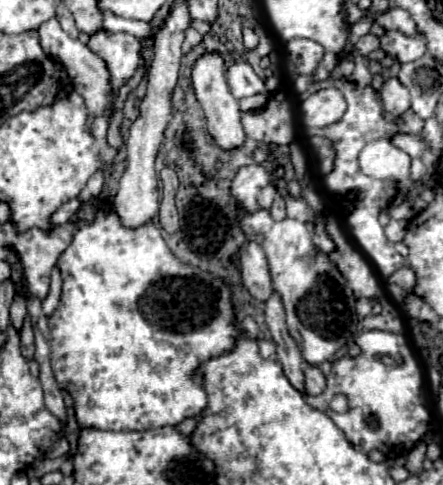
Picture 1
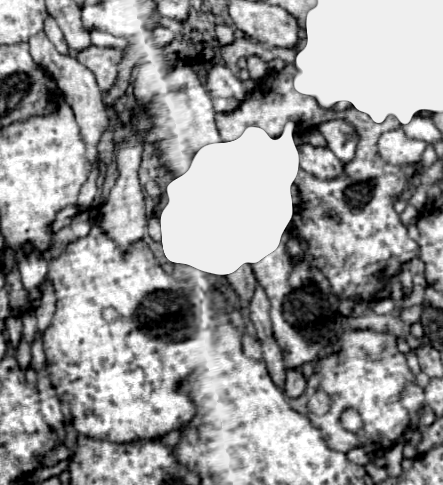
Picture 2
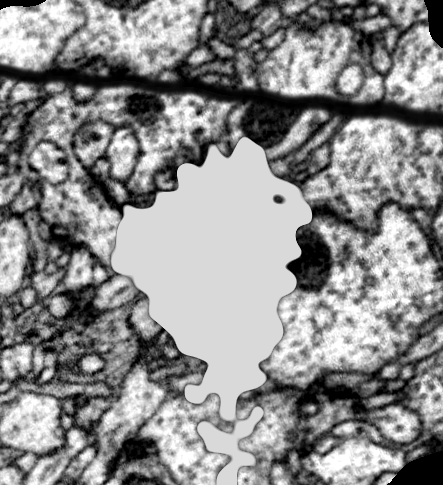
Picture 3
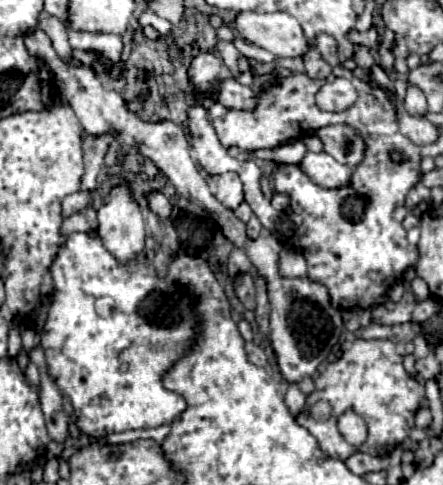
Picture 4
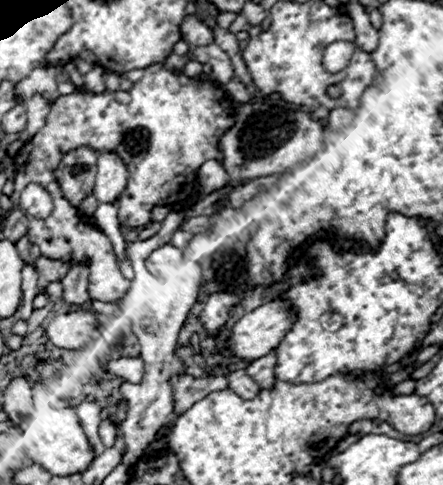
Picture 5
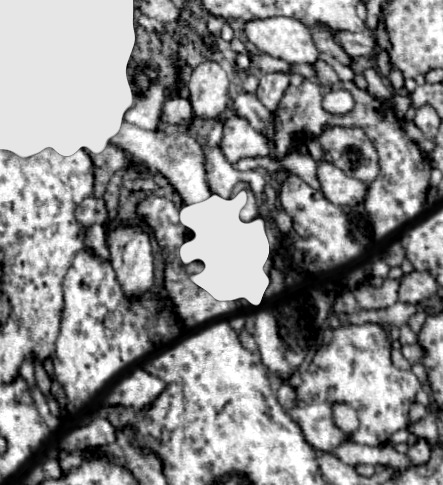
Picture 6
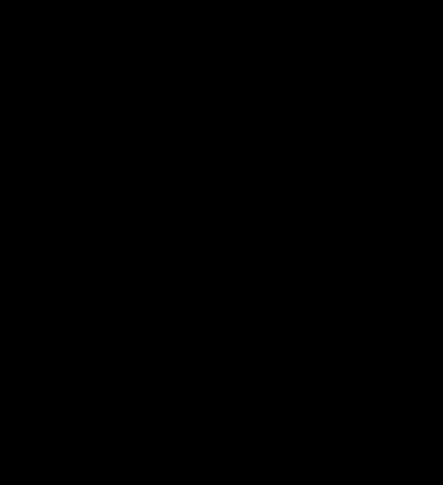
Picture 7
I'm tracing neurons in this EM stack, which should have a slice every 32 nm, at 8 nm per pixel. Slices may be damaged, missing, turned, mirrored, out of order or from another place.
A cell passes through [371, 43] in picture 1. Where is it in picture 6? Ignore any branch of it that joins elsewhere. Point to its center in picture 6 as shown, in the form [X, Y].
[356, 44]

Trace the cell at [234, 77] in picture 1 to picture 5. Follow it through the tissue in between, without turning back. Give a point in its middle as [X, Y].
[75, 287]

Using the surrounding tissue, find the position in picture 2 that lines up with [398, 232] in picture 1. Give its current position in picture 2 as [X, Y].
[412, 219]

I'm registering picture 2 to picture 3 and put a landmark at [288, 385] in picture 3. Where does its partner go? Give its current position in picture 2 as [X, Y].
[58, 260]

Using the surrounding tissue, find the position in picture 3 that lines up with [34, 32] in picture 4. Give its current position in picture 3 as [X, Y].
[86, 484]

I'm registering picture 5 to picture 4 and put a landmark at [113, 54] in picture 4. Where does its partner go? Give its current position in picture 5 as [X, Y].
[94, 410]

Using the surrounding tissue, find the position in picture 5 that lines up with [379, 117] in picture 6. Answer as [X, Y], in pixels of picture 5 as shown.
[33, 161]

